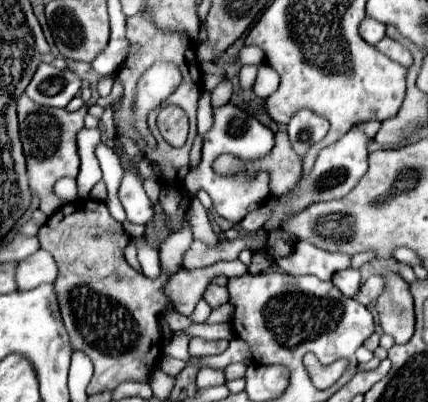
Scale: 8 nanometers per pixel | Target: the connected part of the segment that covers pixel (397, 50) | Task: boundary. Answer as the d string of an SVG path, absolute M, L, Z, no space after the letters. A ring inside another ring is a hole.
M385 37L385 39L381 39L381 41L375 45L375 49L377 49L377 51L381 51L383 55L391 57L391 59L393 59L393 61L397 61L399 65L409 67L409 51L407 51L401 43L391 41L389 37Z

